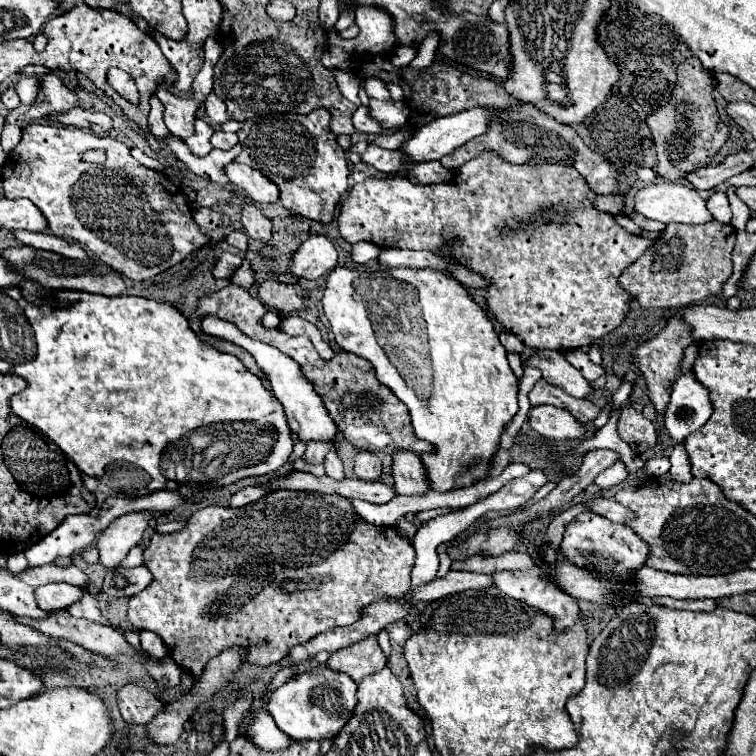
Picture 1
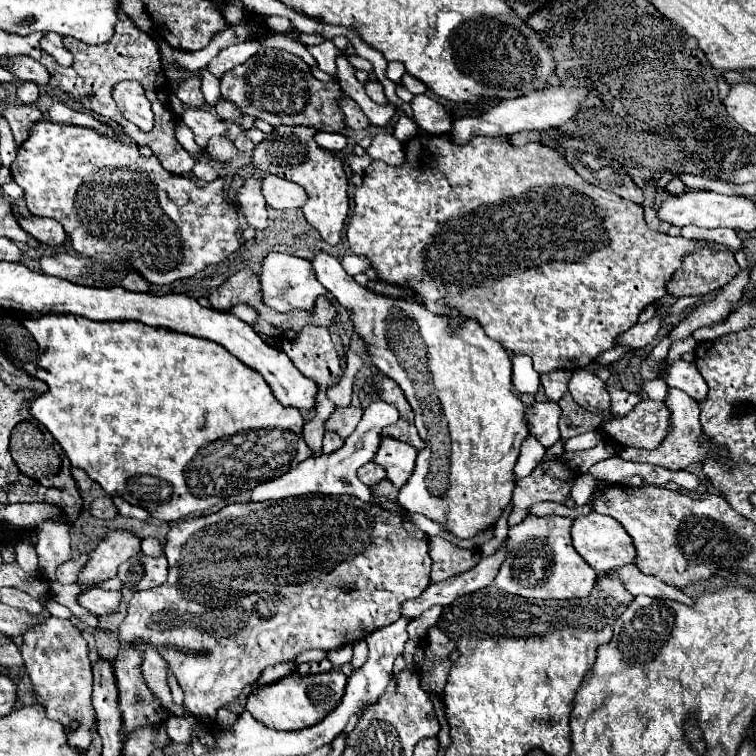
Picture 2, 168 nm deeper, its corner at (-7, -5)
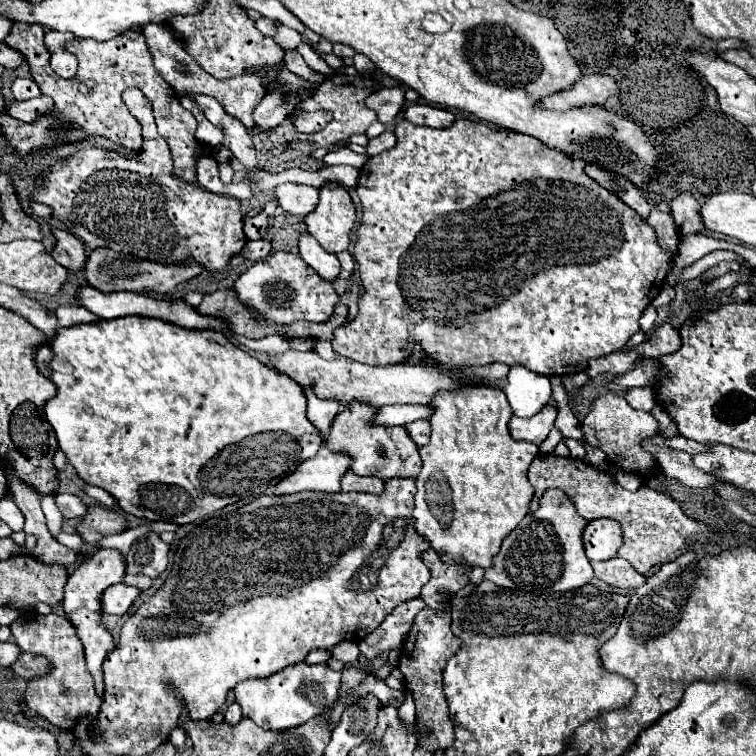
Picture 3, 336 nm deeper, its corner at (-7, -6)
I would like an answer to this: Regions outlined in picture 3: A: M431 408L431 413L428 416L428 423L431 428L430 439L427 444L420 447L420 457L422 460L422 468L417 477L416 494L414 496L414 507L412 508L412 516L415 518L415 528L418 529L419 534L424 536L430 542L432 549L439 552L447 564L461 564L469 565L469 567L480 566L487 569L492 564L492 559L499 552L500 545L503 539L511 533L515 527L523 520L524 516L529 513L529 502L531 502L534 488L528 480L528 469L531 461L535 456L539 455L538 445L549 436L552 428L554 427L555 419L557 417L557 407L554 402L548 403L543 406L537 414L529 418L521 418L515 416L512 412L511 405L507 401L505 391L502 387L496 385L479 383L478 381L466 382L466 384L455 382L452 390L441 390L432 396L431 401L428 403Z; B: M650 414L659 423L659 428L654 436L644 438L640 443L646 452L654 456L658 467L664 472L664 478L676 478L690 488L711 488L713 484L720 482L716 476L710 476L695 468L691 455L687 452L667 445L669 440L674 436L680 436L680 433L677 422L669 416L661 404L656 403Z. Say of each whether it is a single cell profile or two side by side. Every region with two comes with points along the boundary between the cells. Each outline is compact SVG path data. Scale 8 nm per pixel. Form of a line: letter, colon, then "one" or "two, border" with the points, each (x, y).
A: two, border (514, 415), (507, 425), (510, 435), (515, 439), (530, 441), (537, 445)
B: one

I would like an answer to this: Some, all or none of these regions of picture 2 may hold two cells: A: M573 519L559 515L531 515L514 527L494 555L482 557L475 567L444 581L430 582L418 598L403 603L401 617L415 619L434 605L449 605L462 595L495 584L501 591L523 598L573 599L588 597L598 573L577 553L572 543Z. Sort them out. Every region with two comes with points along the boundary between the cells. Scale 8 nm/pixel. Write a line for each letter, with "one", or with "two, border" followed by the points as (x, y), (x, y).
A: two, border (503, 543), (506, 556), (494, 574), (493, 583)

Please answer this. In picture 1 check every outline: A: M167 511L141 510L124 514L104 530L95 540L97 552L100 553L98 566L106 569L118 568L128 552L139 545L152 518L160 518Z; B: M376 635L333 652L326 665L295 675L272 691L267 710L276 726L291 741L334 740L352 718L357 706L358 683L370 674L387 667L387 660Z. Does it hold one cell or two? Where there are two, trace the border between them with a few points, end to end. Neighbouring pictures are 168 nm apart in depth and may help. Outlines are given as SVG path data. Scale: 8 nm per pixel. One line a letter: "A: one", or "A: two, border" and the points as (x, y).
A: one
B: two, border (324, 666), (349, 675), (357, 683)

